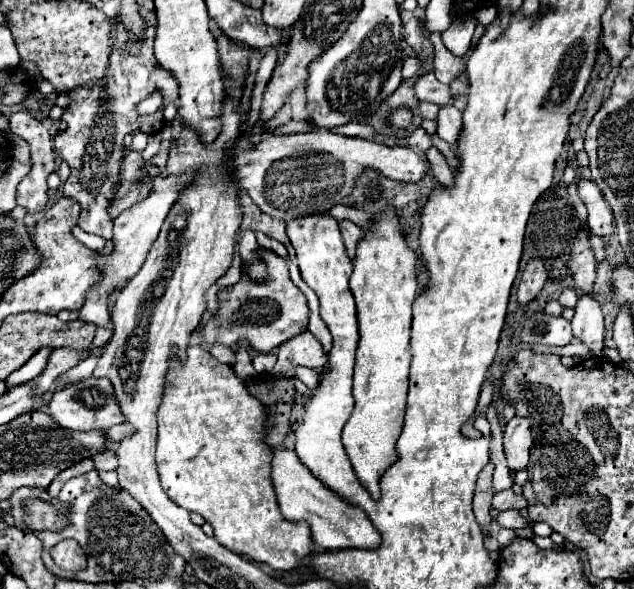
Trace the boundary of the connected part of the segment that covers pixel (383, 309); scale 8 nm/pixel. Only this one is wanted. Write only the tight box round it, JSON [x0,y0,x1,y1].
[342,210,418,498]

